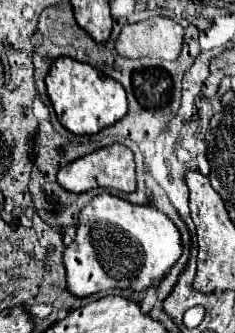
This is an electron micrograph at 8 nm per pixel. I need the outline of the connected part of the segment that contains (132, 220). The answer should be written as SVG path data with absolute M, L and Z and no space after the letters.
M100 193L80 211L80 225L76 229L74 243L64 251L64 267L68 279L68 291L76 297L88 297L106 289L132 289L144 291L154 279L162 279L182 255L182 239L178 227L156 207L144 207L128 203L110 193Z

